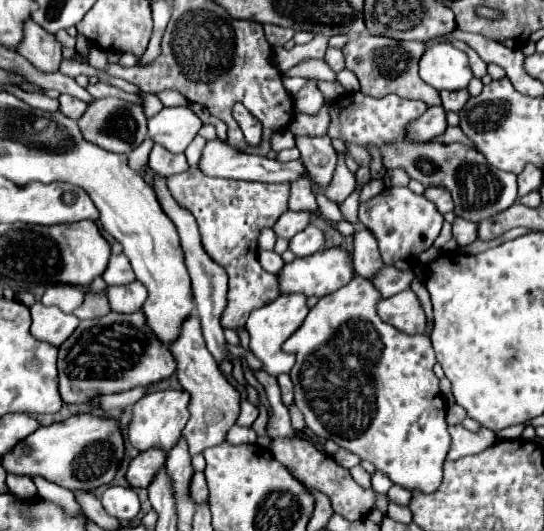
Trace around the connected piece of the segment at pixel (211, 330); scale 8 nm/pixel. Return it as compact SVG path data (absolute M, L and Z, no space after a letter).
M154 174L154 182L152 182L152 188L158 196L158 202L162 206L162 210L166 212L166 216L174 222L178 234L180 234L180 244L184 248L184 256L186 256L186 266L188 266L188 272L190 272L190 278L192 278L192 292L194 292L194 300L196 300L196 314L202 322L202 332L204 332L204 340L206 340L206 346L210 350L210 354L220 362L226 356L226 350L224 350L224 334L222 334L222 326L220 326L220 316L222 316L222 310L226 308L226 302L228 302L228 276L226 272L222 270L222 266L214 264L212 258L206 254L206 250L202 248L202 242L200 242L200 232L198 232L198 224L194 220L194 216L184 208L180 206L174 196L170 194L164 178L160 174Z

